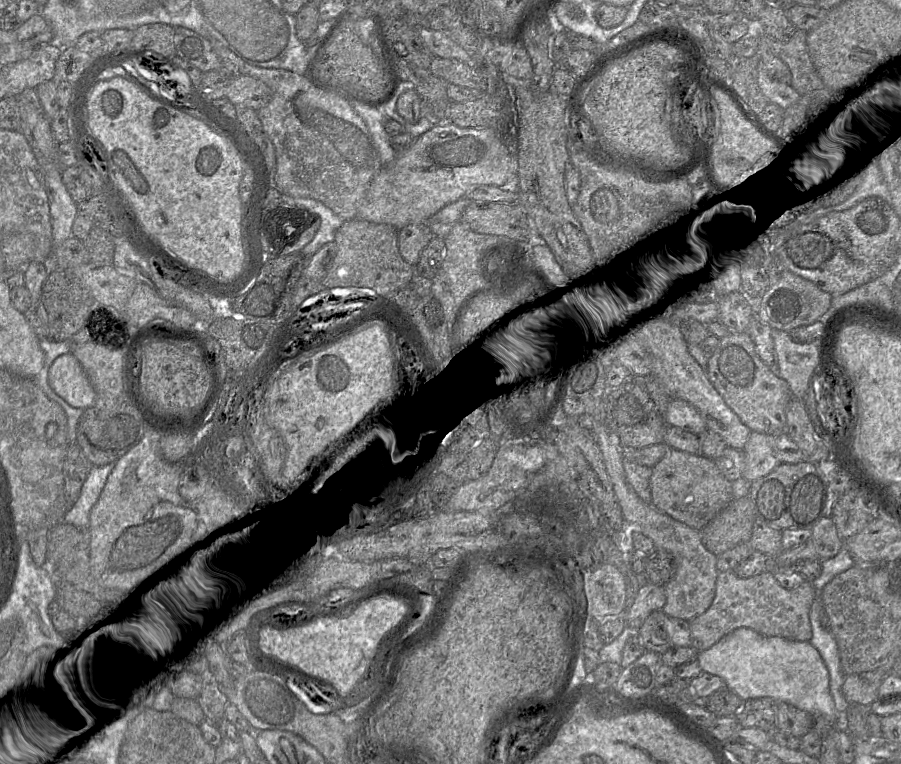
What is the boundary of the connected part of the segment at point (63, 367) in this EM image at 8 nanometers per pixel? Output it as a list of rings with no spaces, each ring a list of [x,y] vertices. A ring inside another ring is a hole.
[[[72,353],[57,357],[48,372],[53,391],[74,408],[88,409],[97,399],[97,393],[80,362]]]

